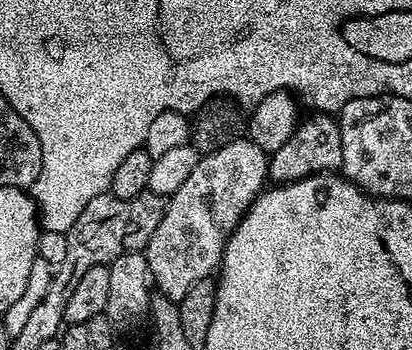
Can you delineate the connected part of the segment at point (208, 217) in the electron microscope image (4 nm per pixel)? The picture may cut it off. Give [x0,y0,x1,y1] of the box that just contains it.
[143,136,269,304]

